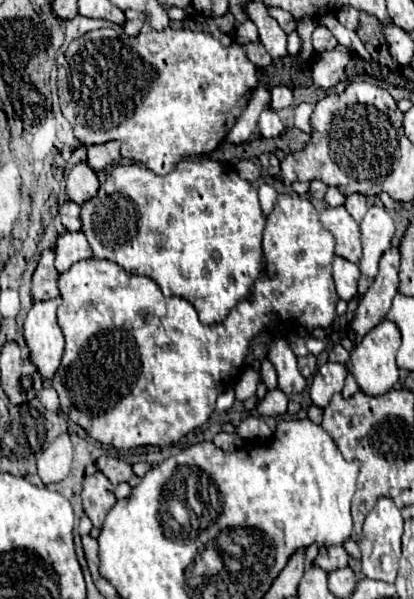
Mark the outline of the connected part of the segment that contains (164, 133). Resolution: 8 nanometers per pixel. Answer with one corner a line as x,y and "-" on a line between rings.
148,23
142,27
142,31
136,35
136,37
128,37
124,33
118,33
118,29
96,29
96,31
88,31
86,35
74,39
68,49
66,49
66,61
62,67
58,67
58,95
60,95
60,107
62,107
62,113
64,117
68,119
68,123
72,125
74,129
74,137
90,147
90,145
98,145
98,143
108,143
110,139
118,139
122,143
122,157
130,159
130,161
136,161
136,163
142,163
146,165
148,169
152,169
156,175
166,175
174,169
174,165
178,161
182,161
184,157
194,157
194,155
200,155
200,153
210,153
214,151
222,141
224,137
228,135
228,131
232,129
232,125
236,123
236,119
242,115
242,111
246,109
248,101
250,101
250,95
252,91
256,89
258,85
258,77
256,77
256,65
246,57
242,45
234,43
230,47
224,47
218,39
214,39
210,33
194,33
190,29
162,29
162,31
156,31
152,29

